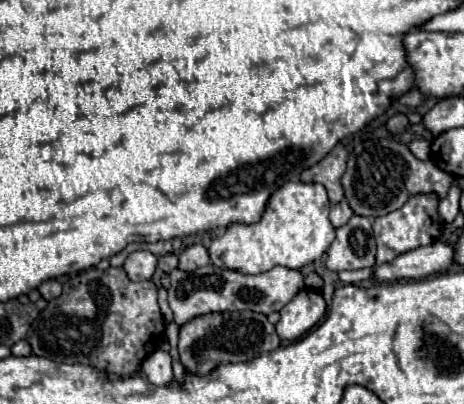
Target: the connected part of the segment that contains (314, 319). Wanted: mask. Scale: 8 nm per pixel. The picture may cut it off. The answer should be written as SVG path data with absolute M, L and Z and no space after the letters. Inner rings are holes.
M302 289L284 309L280 311L280 321L276 323L276 333L284 341L296 341L308 333L326 313L326 303L322 295L314 289Z

